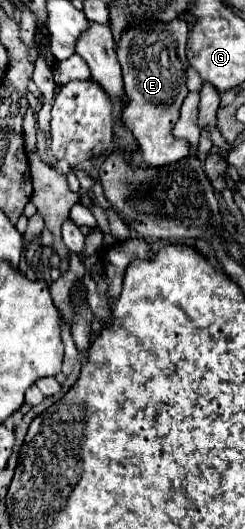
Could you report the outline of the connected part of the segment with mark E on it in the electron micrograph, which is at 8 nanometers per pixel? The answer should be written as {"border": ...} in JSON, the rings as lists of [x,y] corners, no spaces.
{"border":[[[173,19],[171,23],[147,23],[145,27],[153,27],[153,33],[141,33],[141,25],[137,25],[125,31],[121,41],[117,43],[123,87],[127,97],[131,99],[129,107],[123,109],[123,123],[137,139],[143,163],[161,167],[175,163],[189,153],[189,143],[171,135],[171,129],[179,119],[179,107],[189,93],[185,87],[187,23],[183,19]]]}

